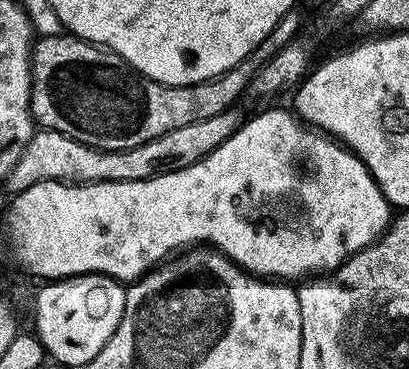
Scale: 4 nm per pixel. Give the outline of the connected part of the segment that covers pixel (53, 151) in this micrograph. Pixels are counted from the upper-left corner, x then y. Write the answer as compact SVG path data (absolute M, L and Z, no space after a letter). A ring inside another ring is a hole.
M235 111L214 114L214 118L202 122L190 122L190 126L178 126L178 130L170 130L158 138L150 138L150 142L117 152L104 152L100 148L86 146L74 138L66 138L66 134L40 130L23 149L24 164L28 167L27 179L32 182L45 178L59 178L64 182L130 182L145 180L158 172L167 172L173 166L185 168L187 164L200 160L207 152L212 152L222 141L236 133L242 123L242 116Z

